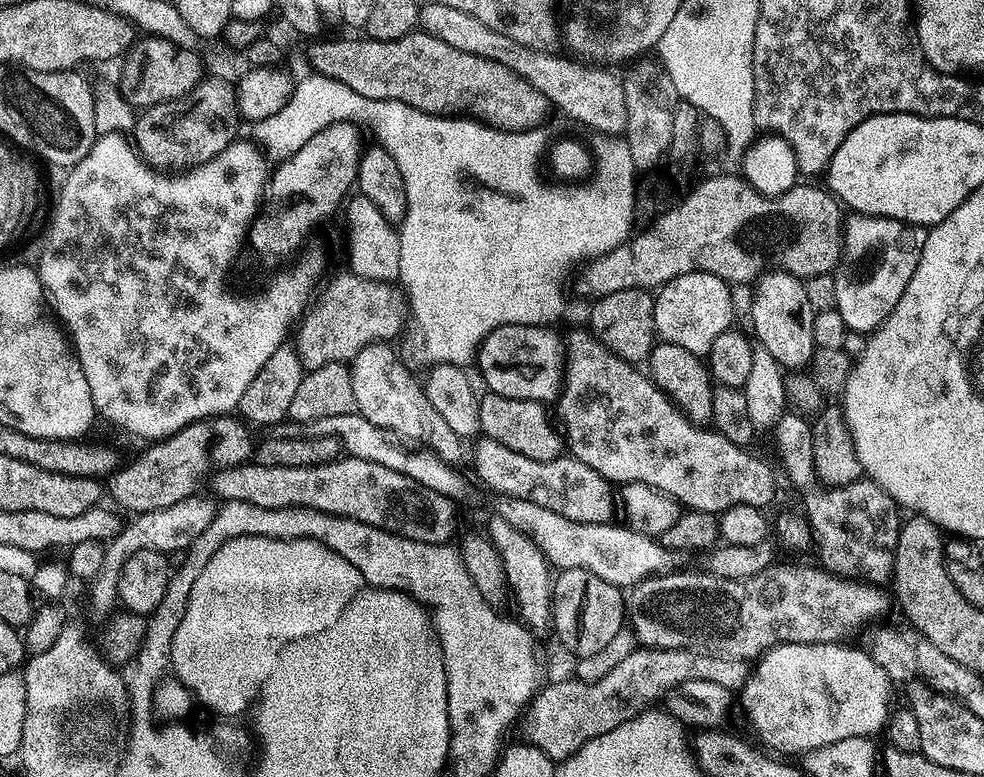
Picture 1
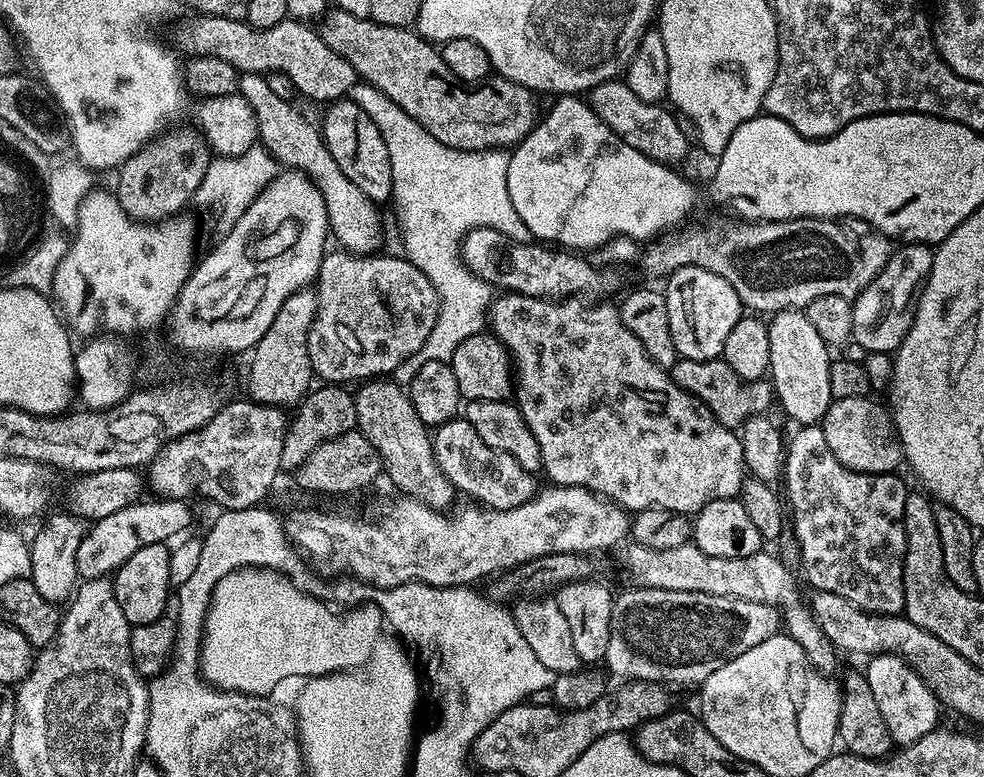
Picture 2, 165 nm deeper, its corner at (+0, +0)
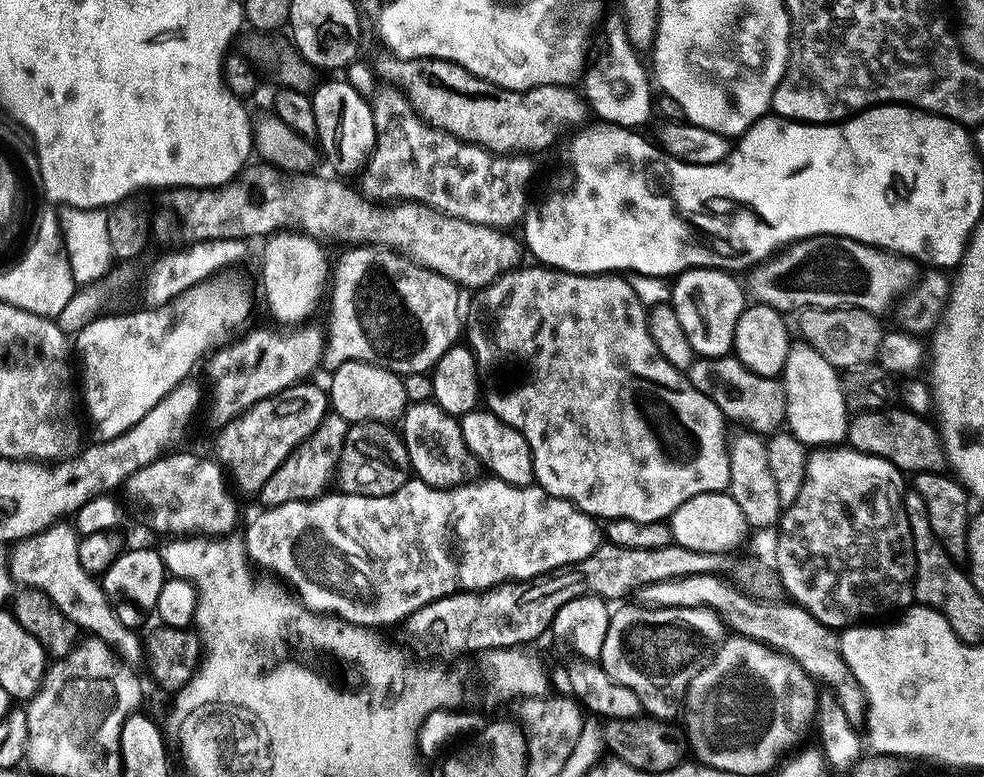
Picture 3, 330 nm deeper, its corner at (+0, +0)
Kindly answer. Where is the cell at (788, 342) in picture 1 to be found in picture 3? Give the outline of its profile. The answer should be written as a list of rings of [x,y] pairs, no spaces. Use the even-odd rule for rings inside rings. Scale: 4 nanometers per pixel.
[[[803,342],[797,343],[788,352],[782,383],[786,394],[787,431],[805,446],[836,446],[847,437],[850,413],[842,394],[842,376],[822,354]]]

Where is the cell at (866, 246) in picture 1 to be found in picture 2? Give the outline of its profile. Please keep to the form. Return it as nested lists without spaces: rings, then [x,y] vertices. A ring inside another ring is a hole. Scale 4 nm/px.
[[[908,242],[897,247],[874,282],[870,282],[870,286],[866,286],[866,290],[859,292],[852,300],[852,340],[858,346],[864,346],[867,353],[895,353],[906,338],[910,326],[904,328],[904,306],[918,276],[930,274],[932,253],[933,249],[927,244]]]

